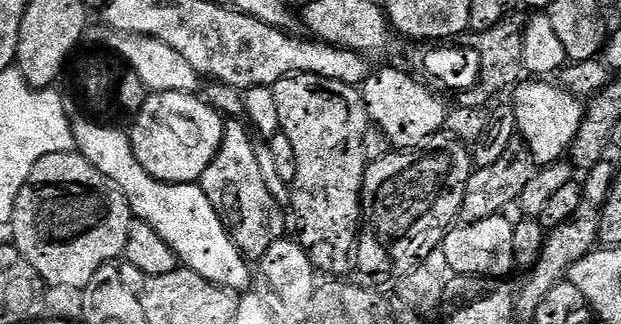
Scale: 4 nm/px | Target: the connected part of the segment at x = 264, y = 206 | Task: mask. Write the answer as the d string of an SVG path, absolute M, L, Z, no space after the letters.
M229 118L225 122L224 136L218 153L214 157L214 161L210 161L208 168L200 174L198 182L206 193L206 197L210 197L210 205L214 205L218 217L223 221L224 228L228 230L229 237L234 241L234 245L240 250L241 255L249 261L259 261L266 253L266 249L270 249L270 245L274 245L274 241L285 238L284 215L286 219L286 211L270 195L269 189L262 181L262 174L259 172L258 160L255 156L257 148L252 147L252 139L248 136L247 130L249 131L249 128L239 118Z

